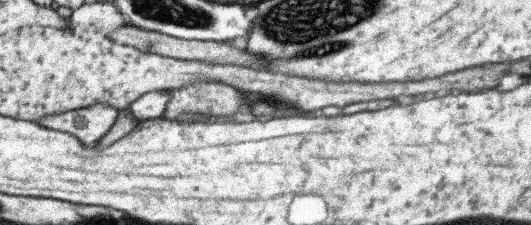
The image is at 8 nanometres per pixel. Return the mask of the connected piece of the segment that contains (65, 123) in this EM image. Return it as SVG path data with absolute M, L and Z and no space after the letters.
M96 103L84 108L56 113L55 115L44 115L36 119L35 123L43 125L44 128L57 130L58 132L67 132L75 136L80 141L80 144L91 146L97 143L106 134L110 126L112 126L116 118L116 112L117 110L115 108L109 107L106 103Z

